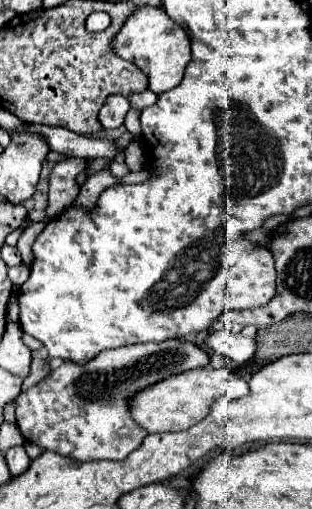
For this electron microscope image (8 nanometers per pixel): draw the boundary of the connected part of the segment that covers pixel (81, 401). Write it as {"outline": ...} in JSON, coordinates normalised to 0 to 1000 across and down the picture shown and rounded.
{"outline":[[[577,668],[340,688],[263,719],[199,711],[128,754],[51,782],[51,833],[64,837],[71,857],[135,884],[167,884],[256,908],[327,900],[397,904],[468,857],[468,845],[455,849],[410,813],[417,778],[519,743],[609,723],[647,723],[667,711],[673,703],[654,688],[615,672],[590,676]]]}

